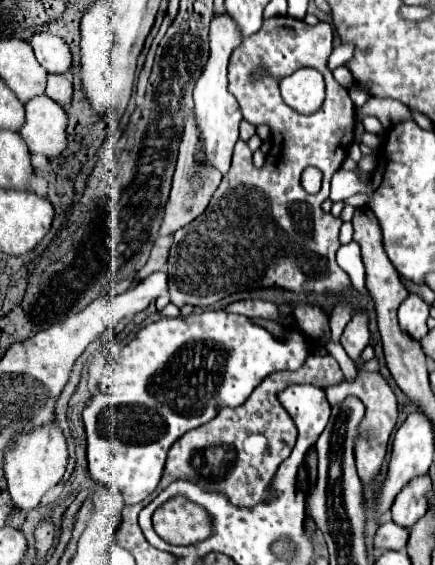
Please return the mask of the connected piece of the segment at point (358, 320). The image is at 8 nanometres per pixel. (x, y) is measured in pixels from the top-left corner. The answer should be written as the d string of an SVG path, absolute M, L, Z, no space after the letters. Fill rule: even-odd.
M356 311L352 315L352 321L346 325L344 333L342 333L342 347L346 349L348 357L352 361L358 361L360 353L364 351L364 347L370 341L370 329L368 329L368 313L366 311Z

